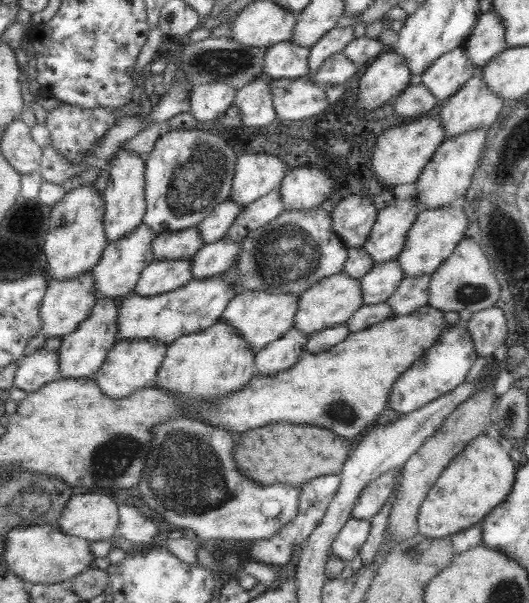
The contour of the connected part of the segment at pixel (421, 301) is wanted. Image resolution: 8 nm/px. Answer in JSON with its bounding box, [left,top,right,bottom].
[387,275,431,316]

